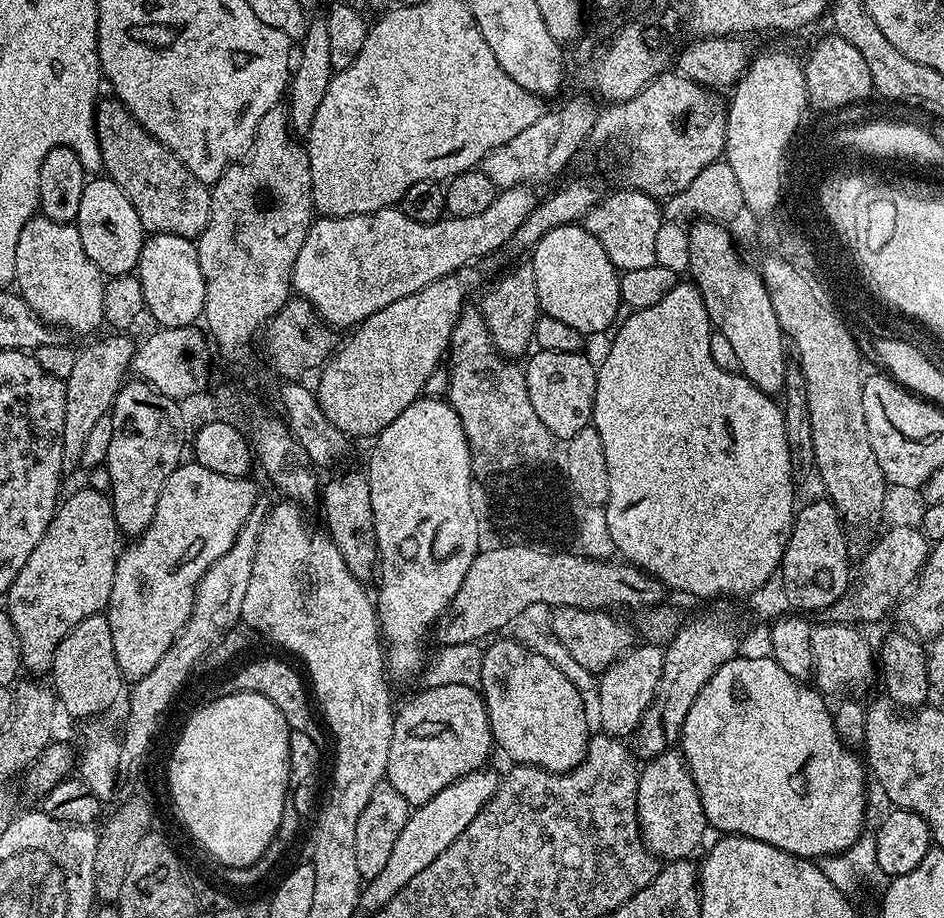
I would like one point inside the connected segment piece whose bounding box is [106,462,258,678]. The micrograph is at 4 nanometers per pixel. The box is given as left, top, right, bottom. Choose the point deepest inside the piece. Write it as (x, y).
(199, 514)

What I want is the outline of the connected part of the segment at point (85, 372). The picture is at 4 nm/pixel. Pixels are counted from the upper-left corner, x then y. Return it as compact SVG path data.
M112 334L109 340L100 345L92 344L89 348L80 348L76 353L76 361L68 380L64 381L66 390L66 418L62 430L64 443L64 463L74 466L80 464L82 450L86 446L86 438L93 426L112 411L112 403L116 400L121 388L126 383L132 367L132 359L138 347L137 341L131 340L128 334Z

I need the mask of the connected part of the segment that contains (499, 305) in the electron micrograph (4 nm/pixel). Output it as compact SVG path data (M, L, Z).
M524 262L517 268L510 269L501 280L494 281L492 289L485 294L484 301L478 304L478 308L484 314L484 321L496 351L505 358L520 358L516 357L520 355L523 357L533 347L534 326L542 314L531 263Z

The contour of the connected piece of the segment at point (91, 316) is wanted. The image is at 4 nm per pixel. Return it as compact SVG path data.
M39 214L30 217L18 234L15 287L18 294L53 329L92 332L104 324L102 290L106 277L86 258L75 223L50 222Z

